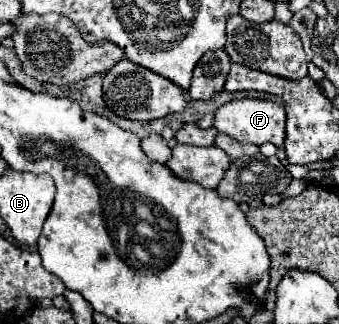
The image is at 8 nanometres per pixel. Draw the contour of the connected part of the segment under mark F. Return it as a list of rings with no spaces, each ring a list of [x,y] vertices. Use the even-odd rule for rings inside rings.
[[[233,100],[225,106],[221,106],[215,112],[215,128],[239,142],[249,144],[265,144],[271,142],[277,148],[283,148],[285,140],[285,108],[271,102],[271,100]]]

